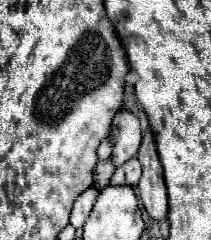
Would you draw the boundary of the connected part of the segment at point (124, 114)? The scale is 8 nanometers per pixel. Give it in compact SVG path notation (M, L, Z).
M121 110L119 116L113 120L111 136L115 140L115 148L111 154L111 162L115 166L125 164L127 160L137 156L139 144L141 144L141 128L139 128L139 118L127 110Z

